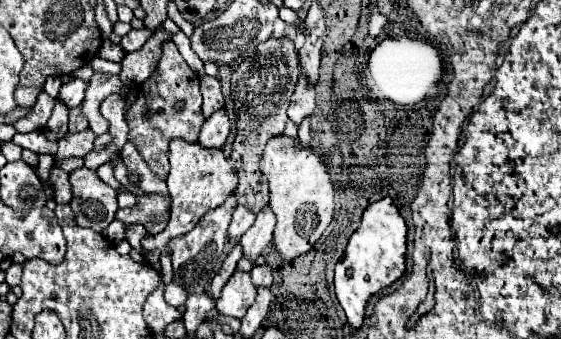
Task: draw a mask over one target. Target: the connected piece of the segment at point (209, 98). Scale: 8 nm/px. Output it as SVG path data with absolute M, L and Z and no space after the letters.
M204 75L200 79L200 89L202 89L202 97L204 97L204 105L202 105L204 117L210 117L212 113L216 113L218 109L224 107L224 97L222 97L222 91L220 91L220 81L216 77Z

